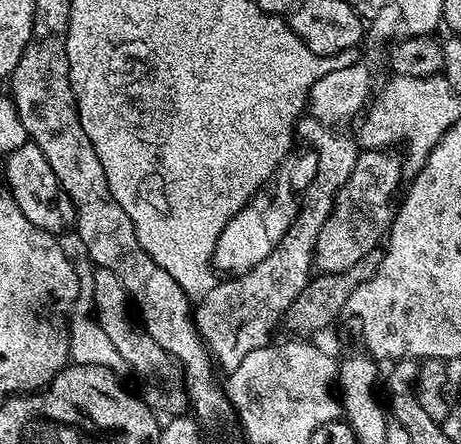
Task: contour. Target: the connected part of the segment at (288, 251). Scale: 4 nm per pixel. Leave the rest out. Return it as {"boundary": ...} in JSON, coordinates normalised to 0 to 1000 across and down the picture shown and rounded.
{"boundary":[[[672,426],[651,432],[636,505],[623,516],[623,525],[614,525],[614,543],[605,543],[605,552],[597,552],[597,561],[588,561],[588,570],[570,579],[570,588],[562,588],[553,606],[525,619],[482,626],[488,628],[482,637],[464,635],[453,653],[434,667],[436,685],[430,691],[425,685],[423,691],[427,748],[434,750],[440,770],[451,775],[456,791],[469,795],[477,806],[479,800],[488,806],[490,829],[501,831],[518,822],[518,813],[527,813],[527,804],[536,804],[544,786],[577,782],[588,770],[601,727],[605,736],[618,716],[618,700],[649,667],[649,660],[657,658],[659,644],[670,637],[675,613],[681,608],[679,561],[701,507],[709,507],[709,489],[722,477],[722,459],[731,455],[729,428],[688,428]]]}

